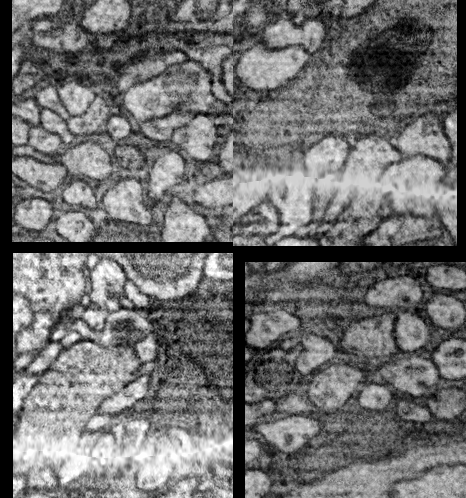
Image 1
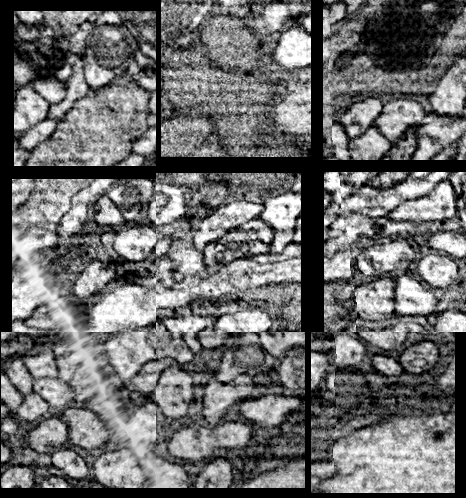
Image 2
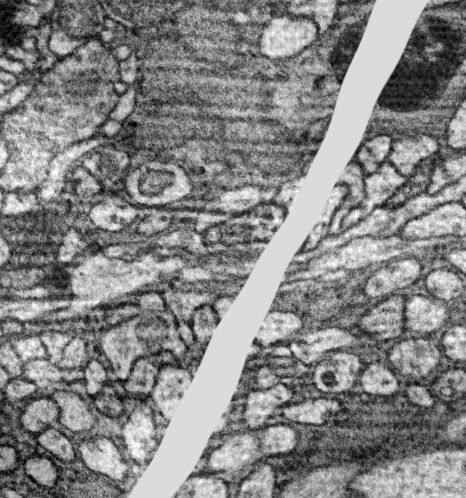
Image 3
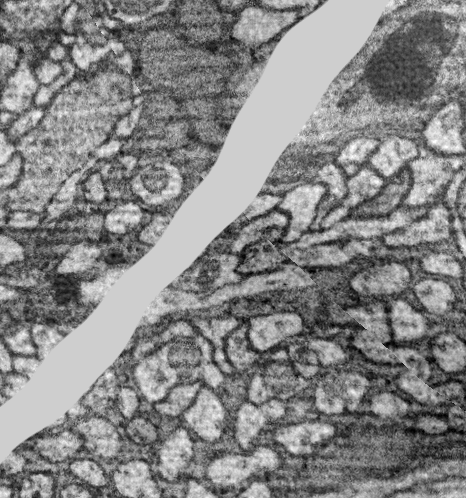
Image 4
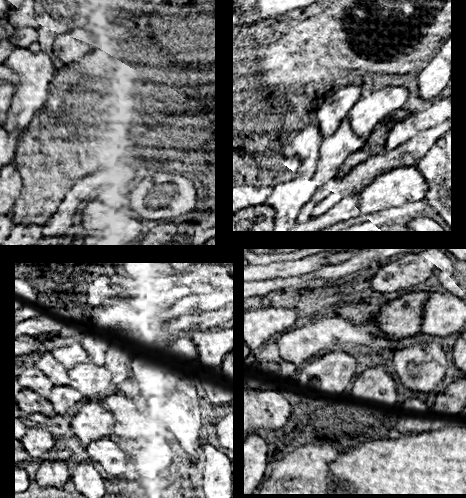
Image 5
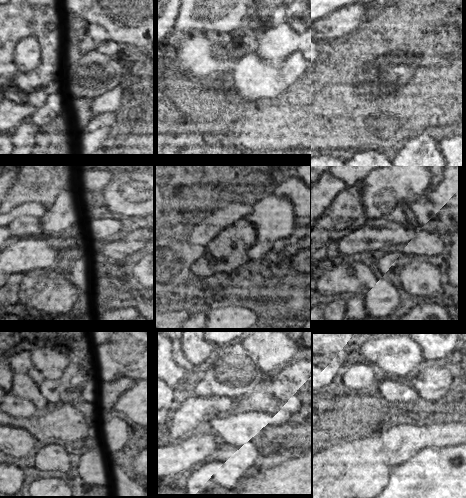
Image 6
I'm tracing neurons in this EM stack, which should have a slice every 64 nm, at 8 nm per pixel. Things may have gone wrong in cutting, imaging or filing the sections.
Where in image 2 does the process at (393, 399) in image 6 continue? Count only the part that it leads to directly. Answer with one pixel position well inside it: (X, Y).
(385, 366)

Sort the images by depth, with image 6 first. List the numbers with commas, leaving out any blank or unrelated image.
6, 1, 4, 2, 3, 5

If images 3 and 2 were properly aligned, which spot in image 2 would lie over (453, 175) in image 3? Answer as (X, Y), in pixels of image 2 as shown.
(439, 138)

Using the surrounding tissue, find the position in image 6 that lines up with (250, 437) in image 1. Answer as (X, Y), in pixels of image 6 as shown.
(209, 431)

